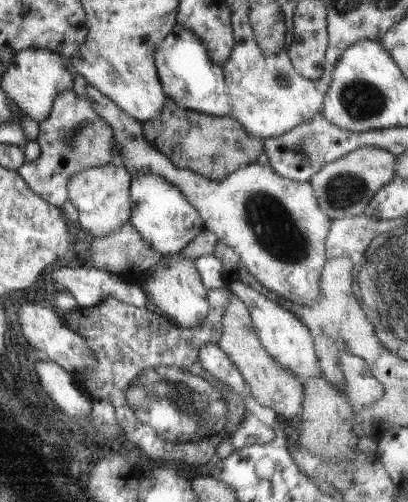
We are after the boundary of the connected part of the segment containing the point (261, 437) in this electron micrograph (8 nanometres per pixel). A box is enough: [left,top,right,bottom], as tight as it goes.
[231,412,277,450]

